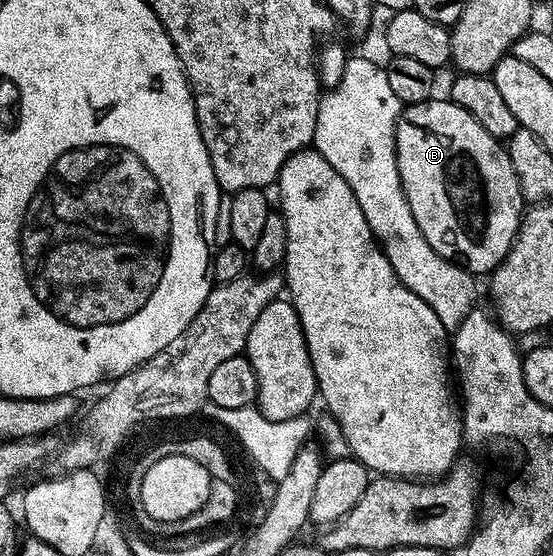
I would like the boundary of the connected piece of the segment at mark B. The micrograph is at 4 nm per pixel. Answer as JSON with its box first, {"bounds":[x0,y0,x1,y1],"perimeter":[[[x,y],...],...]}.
{"bounds":[396,98,524,274],"perimeter":[[[431,98],[419,104],[408,104],[396,126],[396,162],[412,206],[412,218],[420,226],[420,234],[428,238],[428,246],[444,258],[471,274],[489,274],[501,266],[522,224],[524,201],[516,170],[507,145],[497,140],[468,110],[456,106],[448,98]]]}

